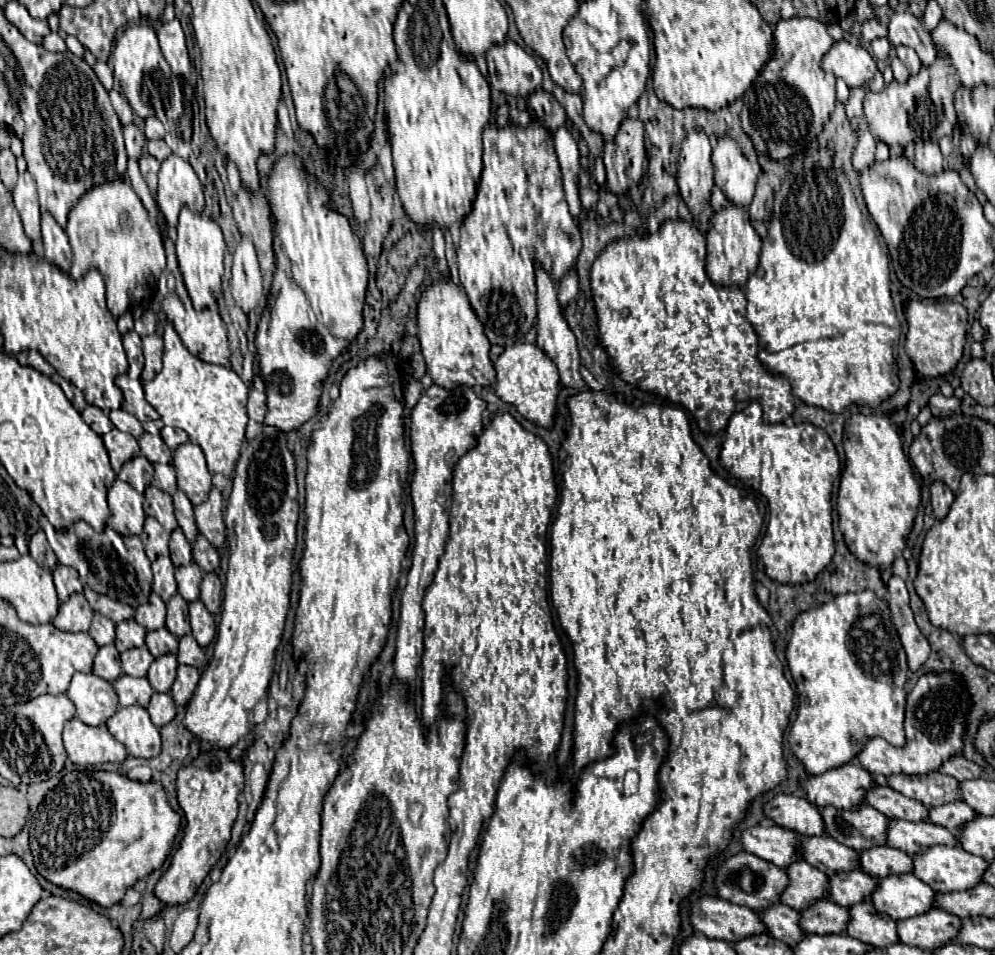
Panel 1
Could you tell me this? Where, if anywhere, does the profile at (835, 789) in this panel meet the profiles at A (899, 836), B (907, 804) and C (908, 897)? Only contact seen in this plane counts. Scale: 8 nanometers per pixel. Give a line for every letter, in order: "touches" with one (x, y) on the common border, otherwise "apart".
A: apart
B: touches (865, 791)
C: apart

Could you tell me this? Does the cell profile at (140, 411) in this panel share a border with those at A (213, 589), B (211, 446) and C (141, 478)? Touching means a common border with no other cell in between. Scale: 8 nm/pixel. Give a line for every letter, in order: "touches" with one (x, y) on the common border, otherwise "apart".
A: apart
B: touches (149, 402)
C: apart

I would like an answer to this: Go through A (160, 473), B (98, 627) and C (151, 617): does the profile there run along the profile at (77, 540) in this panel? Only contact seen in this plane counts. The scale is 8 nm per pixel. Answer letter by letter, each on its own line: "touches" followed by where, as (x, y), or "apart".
A: apart
B: apart
C: touches (147, 600)

